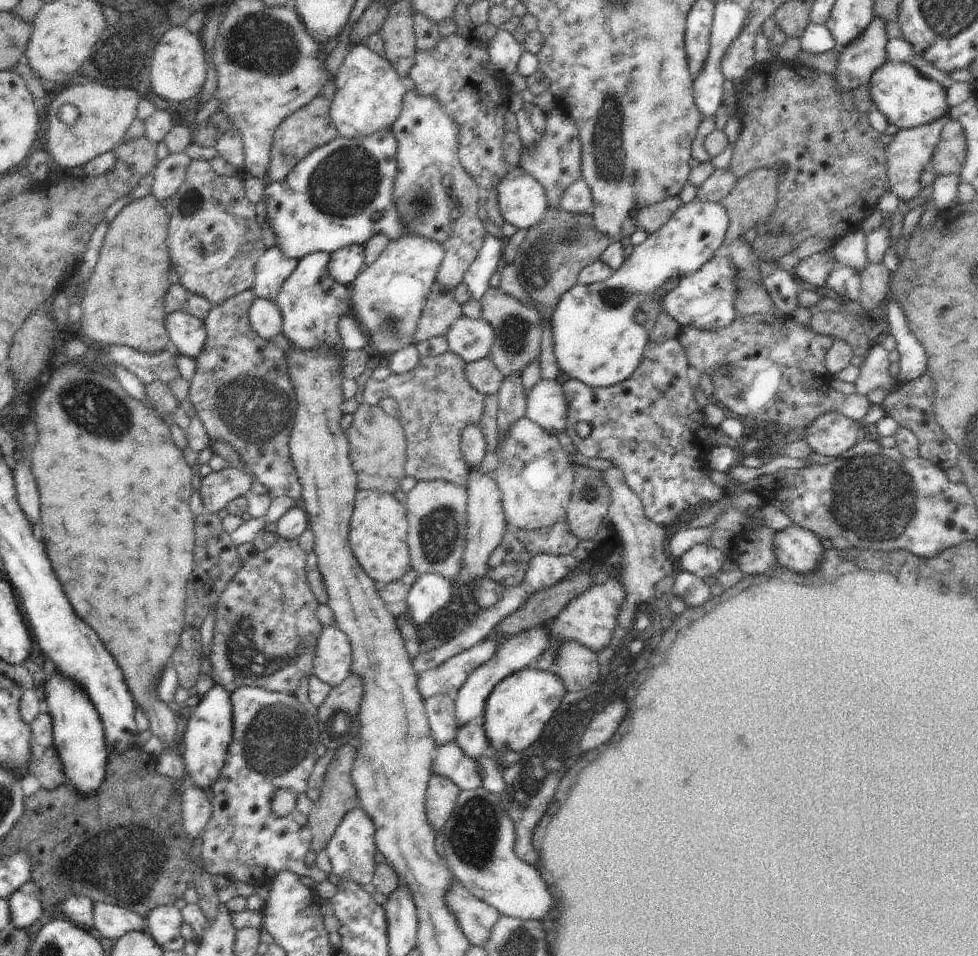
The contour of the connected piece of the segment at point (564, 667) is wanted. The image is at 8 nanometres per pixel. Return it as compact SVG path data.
M564 641L555 654L552 672L562 680L568 692L581 691L600 676L598 653L576 641Z

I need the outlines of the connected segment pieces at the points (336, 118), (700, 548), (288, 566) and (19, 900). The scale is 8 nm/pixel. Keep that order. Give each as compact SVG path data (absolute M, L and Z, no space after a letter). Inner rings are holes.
M354 45L343 60L333 81L336 92L329 115L340 137L360 140L380 131L390 131L400 116L406 87L388 59L366 45Z
M709 542L696 543L681 556L678 564L681 571L688 571L698 578L711 582L728 557Z
M276 537L275 543L268 550L256 553L244 566L234 575L229 585L223 590L215 610L215 625L213 643L211 644L211 652L209 654L210 662L212 662L211 679L216 685L223 686L226 690L233 693L235 690L243 686L255 686L268 689L269 691L278 691L281 693L294 694L296 688L300 684L303 676L313 674L313 662L315 657L315 648L318 637L323 629L322 623L316 617L316 611L319 602L316 600L310 585L308 584L305 564L307 554L300 548L299 542L294 540L286 540Z
M26 881L10 896L11 923L19 929L27 929L42 916L41 890L32 881Z

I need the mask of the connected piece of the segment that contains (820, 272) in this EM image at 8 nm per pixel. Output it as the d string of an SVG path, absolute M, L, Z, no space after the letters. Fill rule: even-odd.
M822 251L802 259L792 272L796 277L798 276L798 278L810 282L812 286L820 287L825 284L830 273L837 267L838 262L835 260L834 254L832 252L823 254Z

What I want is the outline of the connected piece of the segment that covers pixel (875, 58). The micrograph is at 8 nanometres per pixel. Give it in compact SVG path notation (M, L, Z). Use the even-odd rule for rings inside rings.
M874 17L868 28L838 51L836 73L833 74L837 85L843 91L855 91L859 86L868 85L875 70L878 70L887 61L886 45L889 38L886 32L887 21Z

